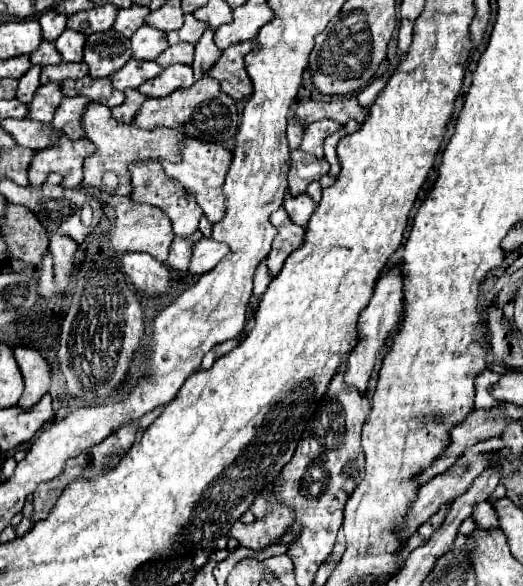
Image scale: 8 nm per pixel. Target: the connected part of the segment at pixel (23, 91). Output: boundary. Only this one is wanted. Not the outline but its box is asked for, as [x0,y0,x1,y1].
[16,65,42,103]

